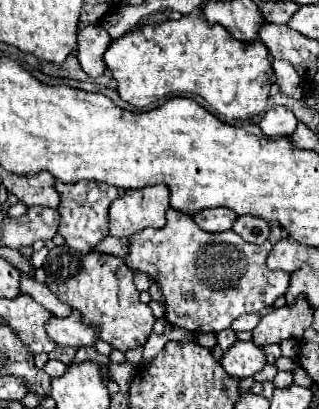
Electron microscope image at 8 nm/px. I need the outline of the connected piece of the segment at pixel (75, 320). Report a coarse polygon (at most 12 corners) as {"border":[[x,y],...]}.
{"border":[[74,309],[50,317],[48,335],[62,347],[88,347],[96,327],[82,323]]}

